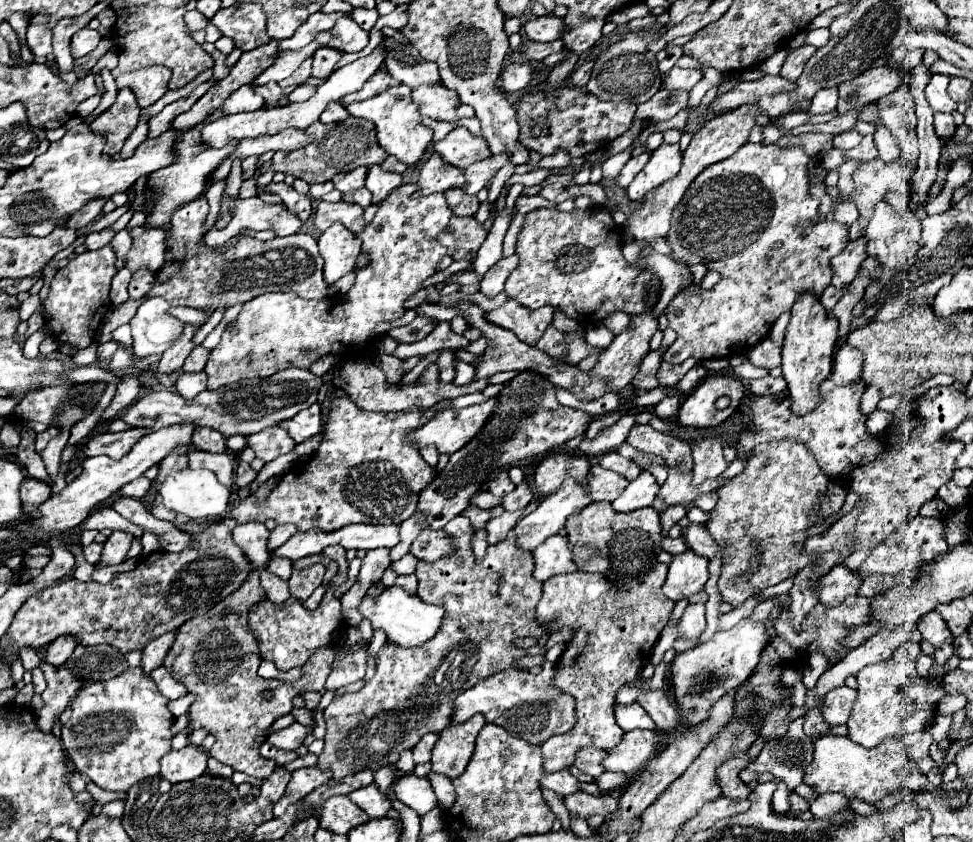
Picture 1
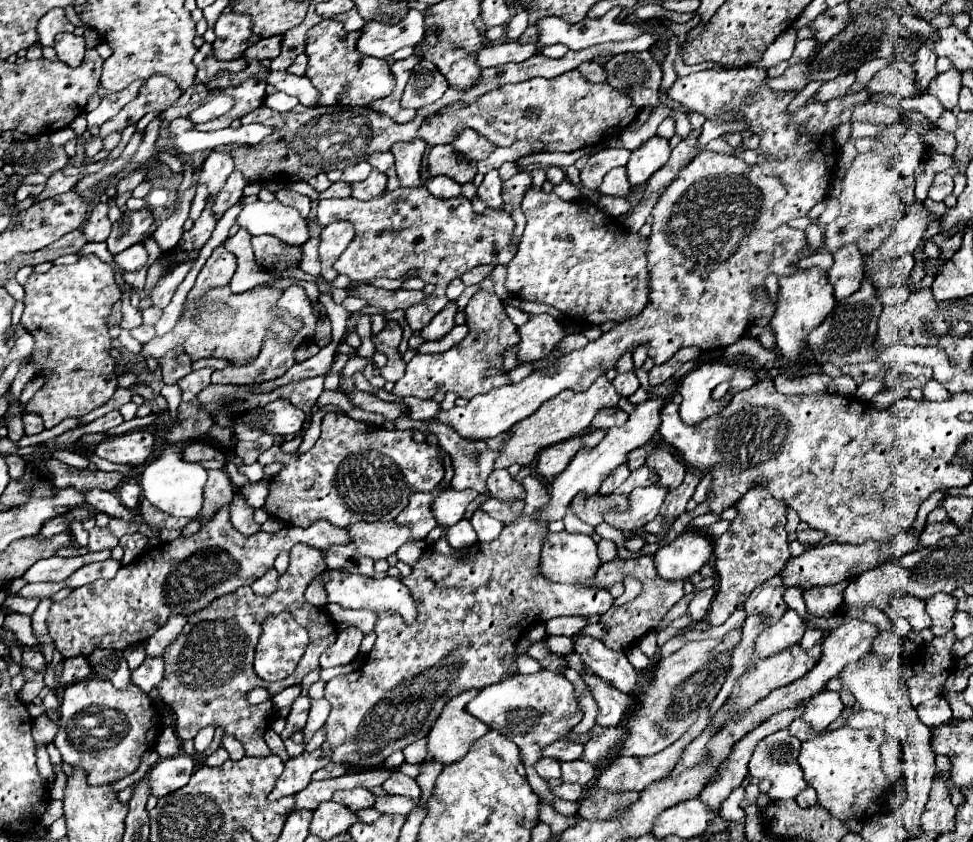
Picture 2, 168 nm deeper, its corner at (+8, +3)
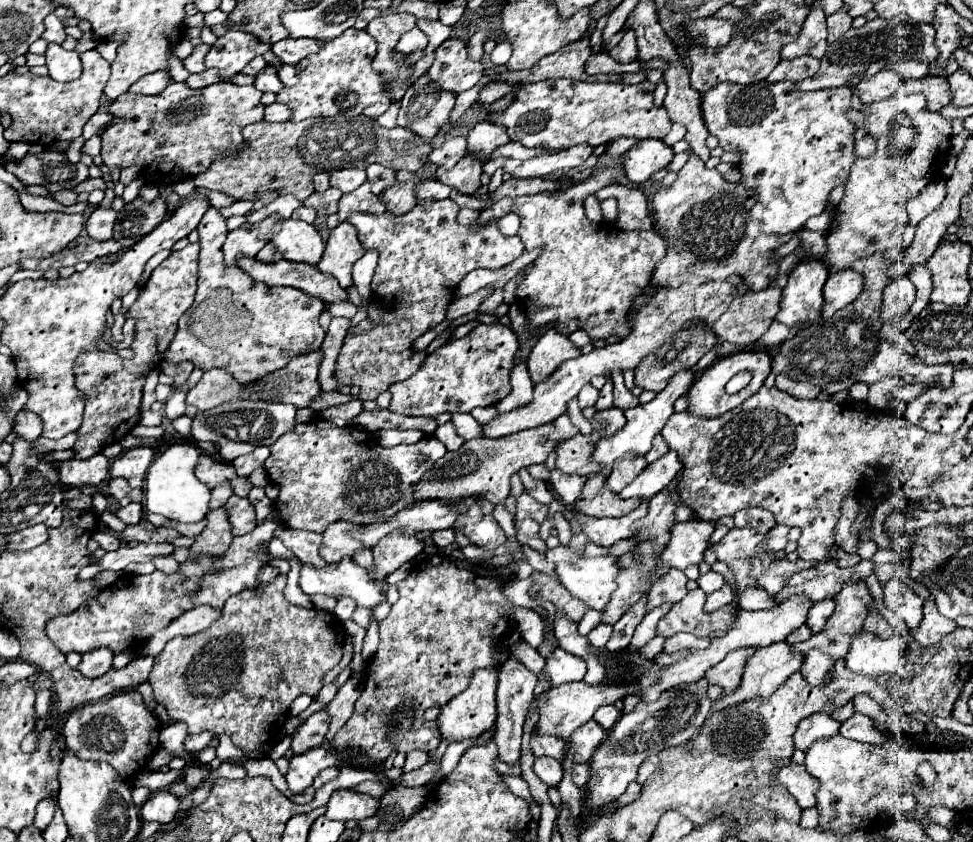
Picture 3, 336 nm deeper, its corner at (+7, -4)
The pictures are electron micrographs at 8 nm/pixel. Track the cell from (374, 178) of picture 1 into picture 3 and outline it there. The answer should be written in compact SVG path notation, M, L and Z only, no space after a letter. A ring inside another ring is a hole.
M369 180L363 186L359 186L359 190L353 190L349 194L341 196L339 212L337 212L339 222L343 222L343 218L353 210L365 210L365 212L373 212L373 214L381 214L385 210L385 202L381 200L381 194L371 192Z

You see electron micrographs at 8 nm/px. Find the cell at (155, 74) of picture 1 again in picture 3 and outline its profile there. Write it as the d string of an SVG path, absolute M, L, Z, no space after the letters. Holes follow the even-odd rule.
M171 82L155 96L125 92L109 106L109 113L121 116L122 120L101 134L101 158L109 168L137 164L143 168L141 176L157 186L193 178L207 170L213 160L241 150L241 130L247 124L263 120L261 96L263 92L255 86L237 86L231 82L211 84L201 90L193 90L183 82Z

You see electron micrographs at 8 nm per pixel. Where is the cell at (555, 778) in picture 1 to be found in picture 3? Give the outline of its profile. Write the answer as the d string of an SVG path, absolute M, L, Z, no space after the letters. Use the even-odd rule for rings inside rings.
M535 758L533 764L533 772L539 776L541 782L545 782L547 786L557 786L563 778L561 772L561 762L553 760L553 758Z

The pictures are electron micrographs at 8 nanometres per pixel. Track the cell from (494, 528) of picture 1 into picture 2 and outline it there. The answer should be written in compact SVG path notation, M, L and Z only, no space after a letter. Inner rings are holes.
M476 509L474 511L474 517L472 517L472 523L474 523L474 531L478 533L478 541L490 541L490 539L496 539L502 531L502 523L498 523L496 519L492 519L488 513L484 513L482 509Z

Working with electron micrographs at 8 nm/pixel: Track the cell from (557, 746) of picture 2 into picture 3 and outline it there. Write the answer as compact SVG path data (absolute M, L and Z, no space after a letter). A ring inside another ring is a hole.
M535 734L531 738L531 750L533 750L535 758L549 756L549 758L555 758L555 760L563 760L563 748L565 748L565 742L559 740L559 738L539 736L539 734Z

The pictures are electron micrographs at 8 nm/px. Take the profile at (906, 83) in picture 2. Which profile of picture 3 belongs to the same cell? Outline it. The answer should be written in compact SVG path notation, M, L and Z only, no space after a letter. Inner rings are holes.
M925 76L919 80L903 80L901 86L903 94L923 94L927 98L927 110L939 112L943 106L949 104L949 84L943 76Z

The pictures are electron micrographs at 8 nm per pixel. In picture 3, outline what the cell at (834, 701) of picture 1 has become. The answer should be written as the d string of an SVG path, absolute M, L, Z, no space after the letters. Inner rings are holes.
M811 714L803 722L799 722L799 728L797 728L793 740L799 750L807 752L807 748L813 742L831 738L837 732L839 732L839 722L833 720L831 714Z

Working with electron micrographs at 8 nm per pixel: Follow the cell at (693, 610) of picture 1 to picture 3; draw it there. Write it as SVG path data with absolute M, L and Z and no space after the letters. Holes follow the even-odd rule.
M725 584L721 590L717 590L717 592L707 596L707 602L705 602L703 608L707 612L715 612L715 610L719 610L719 608L731 604L731 602L733 602L733 588L729 584Z

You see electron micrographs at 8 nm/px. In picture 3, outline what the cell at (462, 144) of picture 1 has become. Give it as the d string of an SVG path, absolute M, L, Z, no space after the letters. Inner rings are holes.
M481 120L469 130L467 140L469 140L467 152L479 158L489 158L499 146L509 142L509 136L503 126L495 126L487 120Z

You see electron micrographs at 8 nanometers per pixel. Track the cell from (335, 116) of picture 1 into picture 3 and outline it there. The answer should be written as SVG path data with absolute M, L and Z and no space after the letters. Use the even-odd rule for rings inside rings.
M267 66L265 70L261 70L257 74L257 80L255 80L255 88L261 90L261 92L273 92L277 94L277 90L283 88L283 84L279 82L279 76L277 76L277 70Z

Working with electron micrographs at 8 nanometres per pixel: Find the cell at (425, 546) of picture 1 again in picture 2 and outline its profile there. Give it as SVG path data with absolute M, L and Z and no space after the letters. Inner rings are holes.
M360 521L352 523L346 527L350 533L352 543L356 545L358 553L378 561L394 555L400 545L412 541L410 539L410 529L408 527L398 527L396 523L386 523L386 521Z

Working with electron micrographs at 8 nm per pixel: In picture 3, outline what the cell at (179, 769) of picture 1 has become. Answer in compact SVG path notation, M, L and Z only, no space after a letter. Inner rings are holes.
M169 790L153 792L141 808L141 818L143 818L143 822L155 820L155 822L167 824L175 818L175 814L179 810L179 804L181 804L181 798L171 794Z

